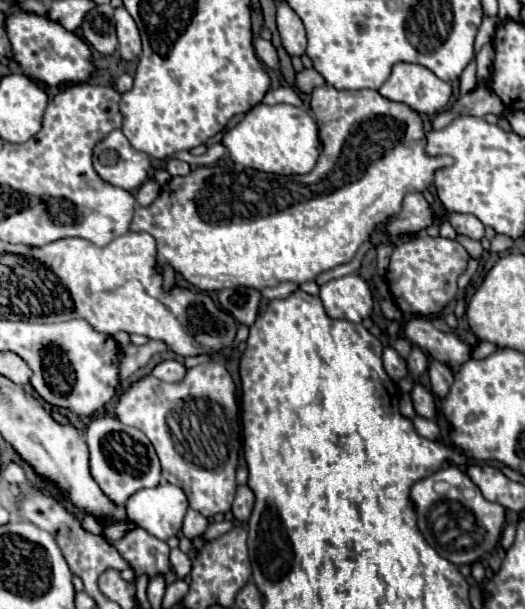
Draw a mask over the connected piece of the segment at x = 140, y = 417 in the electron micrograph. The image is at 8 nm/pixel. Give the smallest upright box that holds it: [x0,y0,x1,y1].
[114,359,242,517]

